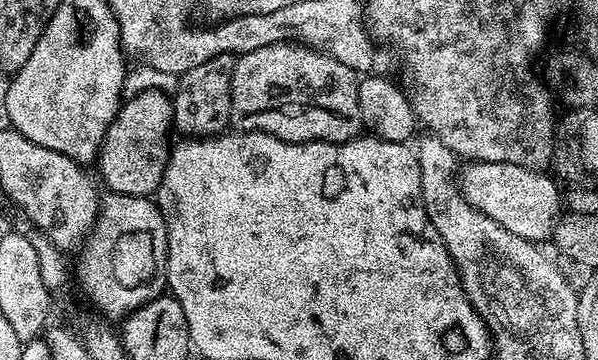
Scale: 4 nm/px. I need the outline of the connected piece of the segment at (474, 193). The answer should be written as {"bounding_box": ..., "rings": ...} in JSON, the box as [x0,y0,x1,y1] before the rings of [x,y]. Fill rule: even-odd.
{"bounding_box":[460,162,560,244],"rings":[[[470,162],[463,166],[466,167],[460,170],[460,195],[473,213],[489,219],[526,244],[542,242],[545,238],[547,241],[553,235],[554,223],[560,217],[558,190],[554,187],[553,177],[545,178],[542,172],[495,162]]]}

